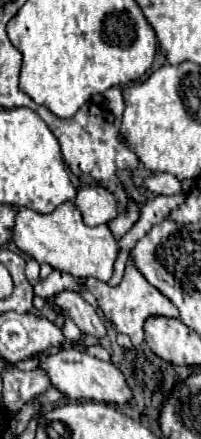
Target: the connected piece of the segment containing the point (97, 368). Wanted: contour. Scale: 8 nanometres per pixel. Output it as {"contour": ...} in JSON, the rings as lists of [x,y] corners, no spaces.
{"contour":[[[74,348],[60,350],[58,354],[44,358],[40,366],[48,372],[54,388],[72,400],[104,402],[104,404],[116,404],[116,406],[124,406],[132,400],[132,390],[126,384],[124,374],[112,362],[102,362],[86,352],[80,352]]]}

